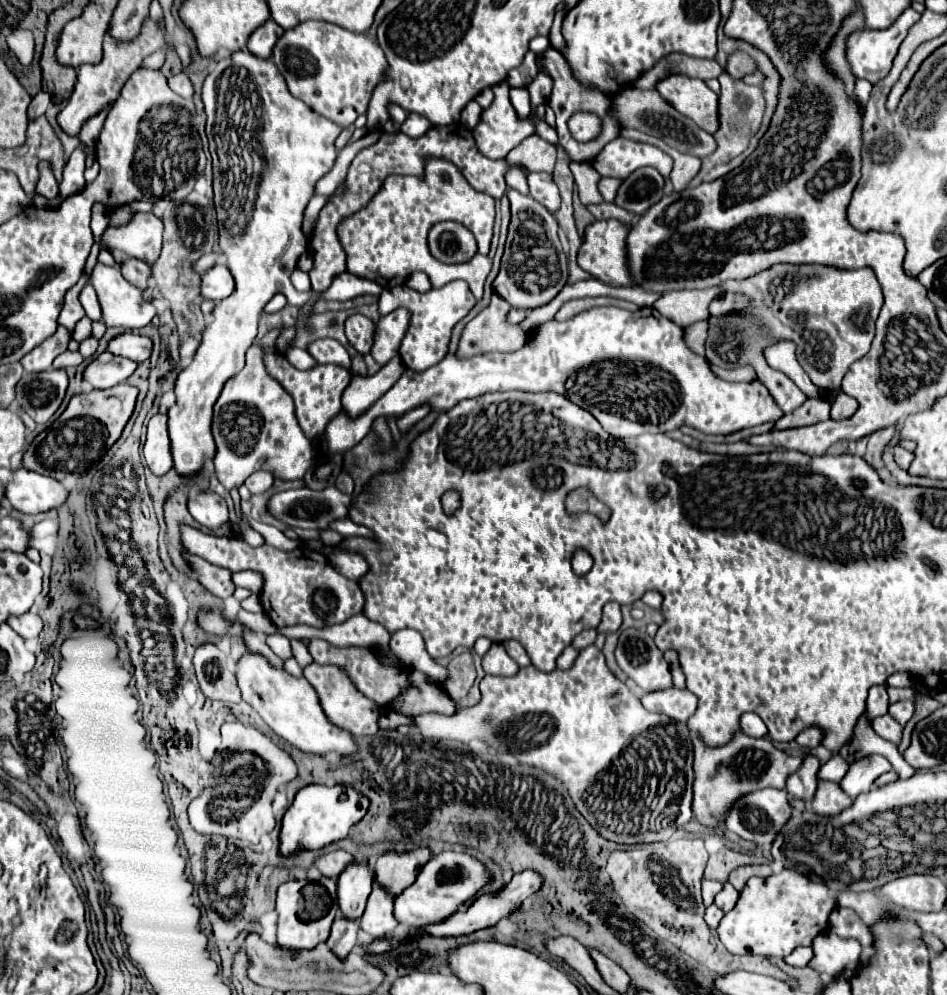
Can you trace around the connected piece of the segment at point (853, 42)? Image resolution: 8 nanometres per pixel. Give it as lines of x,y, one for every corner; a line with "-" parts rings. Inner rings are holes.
907,8
907,10
897,18
897,22
893,22
893,24
891,24
889,28
885,28
885,30
869,30
869,28
865,28
865,30
855,30
855,32
851,32
851,34
847,36
847,42
845,42
845,44
847,44
847,60
849,60
849,64
851,64
853,76
855,76
857,80
869,80
871,84
883,80
883,78
889,74
889,70
891,70
893,58
897,56
897,50
899,50
903,38
907,36
909,28
919,20
919,16
921,16
919,12
915,12
913,8

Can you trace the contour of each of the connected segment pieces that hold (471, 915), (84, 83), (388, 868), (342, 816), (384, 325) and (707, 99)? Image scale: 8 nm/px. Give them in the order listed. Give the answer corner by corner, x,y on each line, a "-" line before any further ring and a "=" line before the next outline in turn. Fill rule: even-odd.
531,870
529,872
521,872
521,874
515,874
511,878
511,882
507,882
499,892
493,892
493,894
483,894
479,896
469,908
463,908
463,910
457,910
455,914
451,914
449,918
437,922
437,924
429,924
429,926
423,926
421,928
421,936
429,934
429,936
463,936
463,934
471,934
475,930
481,930
481,928
489,928
489,926
495,926
501,918
509,916
511,912
515,912
521,902
525,898
529,898
531,894
535,894
541,886
541,876
539,874
533,874
=
147,20
143,26
143,32
137,40
129,42
129,44
117,44
113,42
113,38
109,38
109,34
105,34
105,42
103,42
103,60
95,66
81,66
77,72
77,82
75,82
75,90
69,98
69,104
59,112
57,120
61,124
61,128
69,134
77,134
81,130
81,126
95,116
103,106
107,106
109,102
115,102
125,80
129,78
129,74
133,74
133,70
137,70
141,66
141,60
149,54
153,54
155,50
161,50
165,46
163,40
163,30
155,26
153,20
=
427,848
409,854
383,854
375,864
375,884
385,892
399,896
417,878
419,870
429,862
=
311,784
297,792
293,806
283,816
283,828
279,836
279,854
283,858
293,856
299,850
321,850
337,840
347,838
353,824
357,824
367,810
367,798
353,788
345,786
321,786
=
405,308
405,311
393,311
390,315
381,317
376,324
370,354
373,354
377,364
385,366
399,352
399,346
408,328
410,317
410,312
=
669,76
657,84
657,90
681,114
689,116
699,128
714,134
719,128
718,94
697,78

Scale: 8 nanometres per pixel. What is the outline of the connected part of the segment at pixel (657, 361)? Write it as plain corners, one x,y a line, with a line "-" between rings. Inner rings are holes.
591,308
567,322
549,320
535,330
531,342
515,352
487,352
471,360
457,360
455,356
445,356
439,364
415,372
405,370
405,374
395,382
395,386
385,392
379,400
357,418
347,416
343,410
329,422
325,430
327,450
331,454
344,454
357,445
370,433
372,423
379,416
401,416
425,402
435,410
449,410
465,398
477,398
487,392
501,390
525,390
525,392
559,392
565,394
573,404
583,406
591,412
599,424
615,438
635,438
645,432
671,432
683,424
693,426
705,434
733,434
743,428
777,422
783,418
783,410
767,390
761,380
753,382
725,382
709,370
709,362
703,356
693,354
683,342
683,328
673,324
669,318
661,316
655,308
641,308
637,312
621,308

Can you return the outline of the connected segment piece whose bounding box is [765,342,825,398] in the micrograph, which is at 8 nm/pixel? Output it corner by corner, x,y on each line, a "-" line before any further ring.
779,342
765,350
769,366
785,372
809,398
823,398
825,388
819,388
811,382
811,378
803,372
803,368
795,360
795,348
791,342

